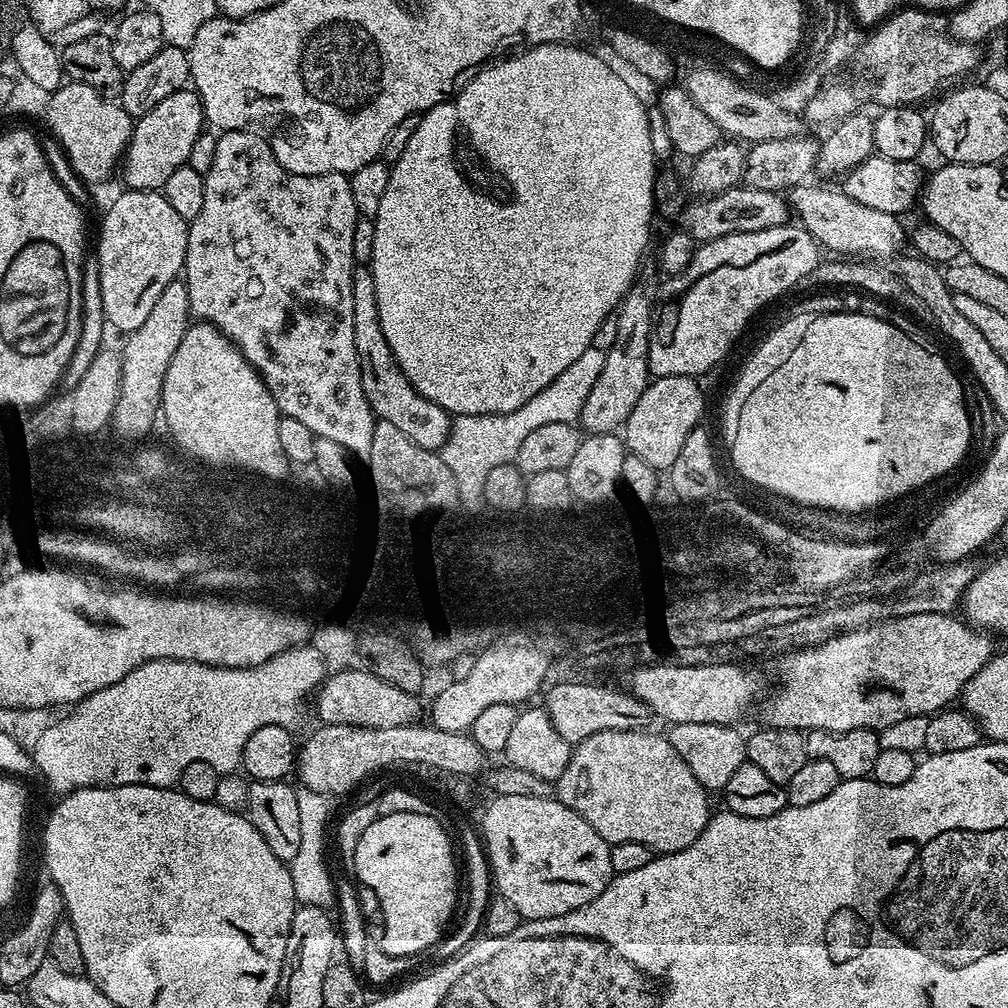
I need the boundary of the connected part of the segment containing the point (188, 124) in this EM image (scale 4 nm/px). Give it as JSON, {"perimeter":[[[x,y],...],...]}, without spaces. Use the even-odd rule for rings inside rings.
{"perimeter":[[[191,87],[178,90],[158,102],[154,110],[139,117],[132,125],[132,137],[128,143],[128,150],[122,161],[124,180],[132,190],[160,190],[163,189],[166,178],[178,170],[178,166],[187,164],[190,149],[198,134],[205,131],[204,107],[200,96]]]}

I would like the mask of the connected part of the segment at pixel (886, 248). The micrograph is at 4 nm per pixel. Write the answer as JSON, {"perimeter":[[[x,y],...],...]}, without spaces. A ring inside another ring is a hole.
{"perimeter":[[[805,182],[787,193],[786,199],[800,227],[806,229],[816,239],[821,249],[841,252],[844,256],[860,256],[856,258],[892,258],[906,244],[906,228],[894,214],[885,214],[883,210],[874,210],[870,206],[862,206],[862,202],[854,202],[839,187],[823,188],[820,184]]]}

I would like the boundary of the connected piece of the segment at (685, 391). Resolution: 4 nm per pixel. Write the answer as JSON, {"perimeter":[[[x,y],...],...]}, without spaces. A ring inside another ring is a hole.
{"perimeter":[[[657,376],[649,383],[622,425],[622,439],[631,455],[642,458],[651,468],[671,470],[674,458],[682,451],[682,442],[701,423],[704,392],[696,384],[691,376]]]}

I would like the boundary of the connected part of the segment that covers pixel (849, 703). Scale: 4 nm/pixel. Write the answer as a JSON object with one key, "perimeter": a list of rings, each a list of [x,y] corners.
{"perimeter":[[[947,612],[893,616],[890,620],[869,624],[867,628],[841,632],[821,644],[793,648],[783,653],[775,661],[780,685],[768,701],[765,699],[759,705],[760,716],[764,719],[761,721],[770,728],[798,728],[805,734],[814,730],[879,730],[894,726],[894,722],[902,722],[902,718],[929,717],[947,709],[951,705],[948,703],[963,693],[978,670],[982,670],[982,666],[986,666],[986,662],[994,655],[993,637],[989,633],[956,618]]]}

